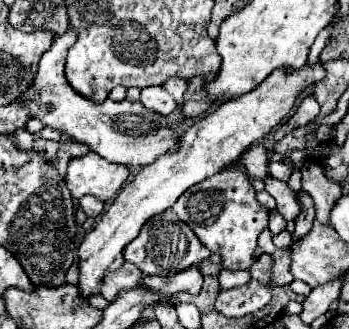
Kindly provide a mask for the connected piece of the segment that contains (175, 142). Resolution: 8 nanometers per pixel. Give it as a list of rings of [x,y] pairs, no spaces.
[[[69,26],[69,30],[61,34],[41,58],[39,72],[31,88],[25,90],[21,96],[21,100],[29,104],[29,112],[33,112],[33,118],[59,130],[61,134],[67,134],[87,144],[105,160],[125,166],[149,166],[159,156],[175,152],[179,148],[179,138],[169,128],[165,116],[145,108],[141,102],[129,102],[129,100],[113,102],[107,98],[103,104],[93,104],[89,98],[69,88],[63,68],[65,68],[67,50],[75,44],[75,40],[77,40],[77,30]]]

